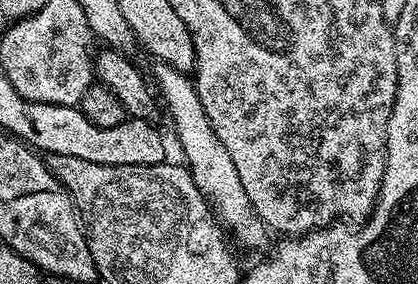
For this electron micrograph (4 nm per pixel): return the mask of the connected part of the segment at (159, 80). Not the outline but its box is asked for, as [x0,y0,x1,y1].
[153,61,269,251]

